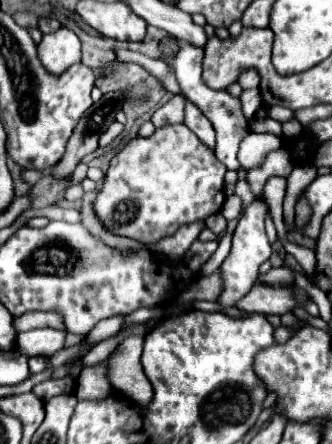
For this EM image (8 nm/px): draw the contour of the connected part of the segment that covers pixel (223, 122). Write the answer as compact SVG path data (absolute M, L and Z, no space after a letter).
M174 38L174 40L178 42L180 50L176 52L176 56L166 56L164 62L174 68L176 80L178 80L178 84L180 84L184 96L186 96L190 102L194 102L194 104L202 110L202 114L212 122L212 126L214 126L214 130L216 130L216 150L214 150L216 158L218 158L228 170L238 170L238 168L240 168L240 162L238 162L238 158L236 158L238 146L240 146L240 142L242 142L242 140L248 136L248 132L250 132L248 120L246 120L244 114L242 114L240 98L228 94L226 90L212 90L212 88L208 88L208 86L204 84L204 80L202 80L202 56L204 56L202 48L190 44L190 42L184 42L184 40L180 40L180 38Z

